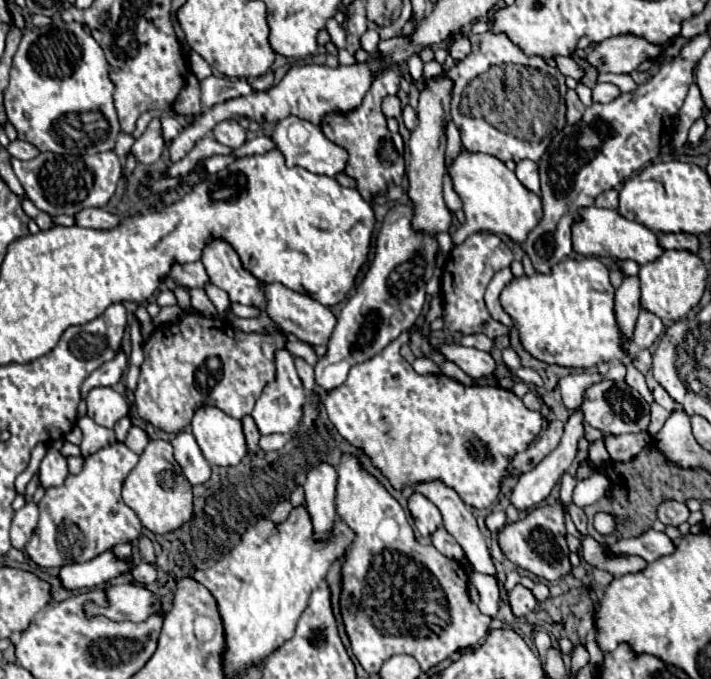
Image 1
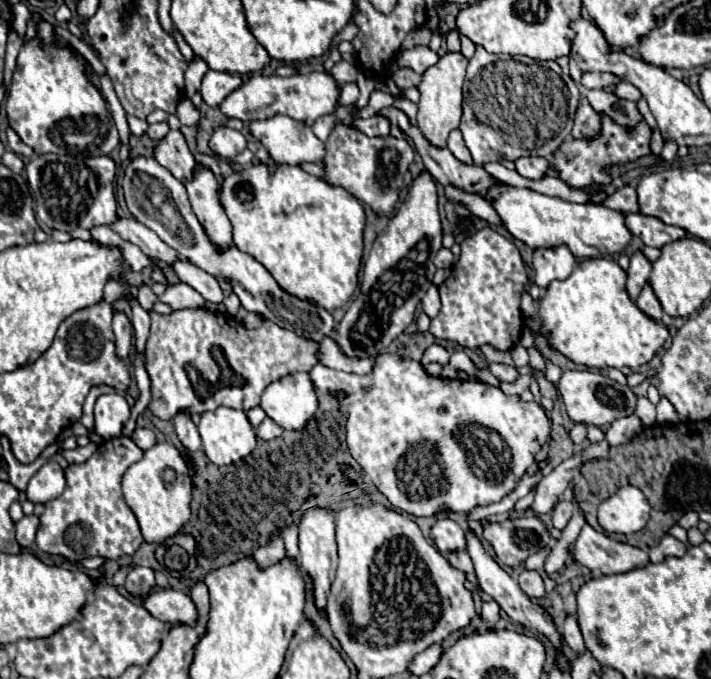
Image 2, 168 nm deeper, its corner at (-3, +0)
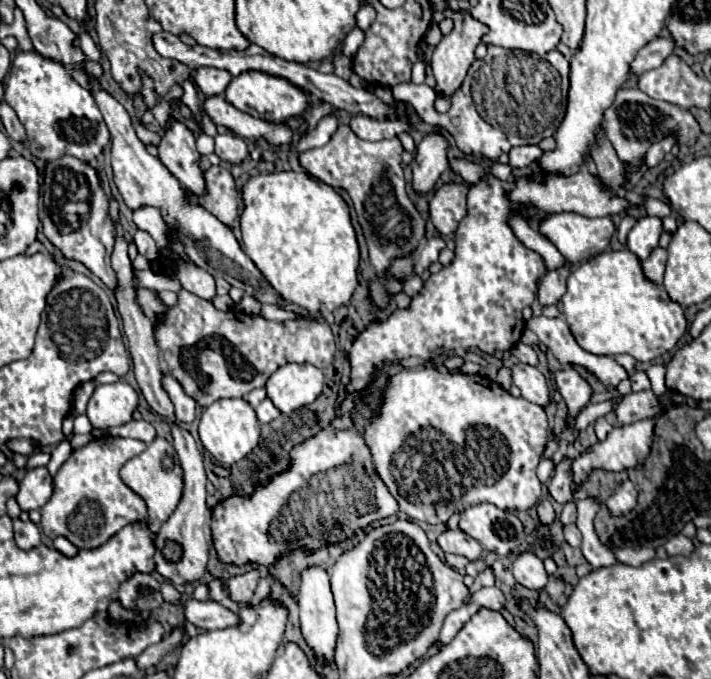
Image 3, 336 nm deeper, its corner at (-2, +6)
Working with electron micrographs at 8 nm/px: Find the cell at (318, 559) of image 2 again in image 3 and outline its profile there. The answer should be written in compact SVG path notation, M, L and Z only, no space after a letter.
M308 566L302 570L298 604L300 604L300 626L308 646L316 652L320 660L330 660L334 656L338 624L334 618L334 598L330 590L330 576L322 566Z

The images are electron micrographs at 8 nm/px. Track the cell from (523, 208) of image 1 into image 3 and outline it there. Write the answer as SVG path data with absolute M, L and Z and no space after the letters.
M560 212L560 214L546 214L544 218L540 218L538 232L546 236L566 260L570 260L572 264L580 264L590 256L596 256L598 252L604 252L608 248L610 238L616 232L616 226L612 218L586 218L576 212Z

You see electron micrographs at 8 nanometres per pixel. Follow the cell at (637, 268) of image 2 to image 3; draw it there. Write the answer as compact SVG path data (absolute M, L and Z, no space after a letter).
M644 216L642 220L636 222L636 226L630 230L628 234L628 242L626 242L626 248L636 254L636 258L640 262L644 262L652 250L658 246L658 238L662 234L662 222L660 218L650 218L650 216Z

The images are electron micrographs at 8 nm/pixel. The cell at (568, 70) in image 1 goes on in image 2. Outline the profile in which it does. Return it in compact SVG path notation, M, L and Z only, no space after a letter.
M587 72L583 74L583 86L585 88L611 88L621 82L619 76L609 74L609 72Z

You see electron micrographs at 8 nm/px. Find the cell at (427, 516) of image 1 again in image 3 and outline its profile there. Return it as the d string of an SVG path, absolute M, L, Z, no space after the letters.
M460 528L458 530L444 530L438 536L438 546L444 552L462 554L468 560L478 560L480 558L480 552L482 552L482 546L472 536L468 536L466 532L462 532Z

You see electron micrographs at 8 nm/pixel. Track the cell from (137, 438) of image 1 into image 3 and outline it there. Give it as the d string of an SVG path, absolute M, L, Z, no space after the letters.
M132 420L124 426L118 426L114 430L110 430L112 436L126 436L126 438L136 438L136 440L142 440L146 444L150 444L154 438L156 438L156 430L150 422L146 420Z

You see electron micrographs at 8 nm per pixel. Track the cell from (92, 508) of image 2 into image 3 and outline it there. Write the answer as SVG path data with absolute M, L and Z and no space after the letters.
M102 436L92 440L80 450L74 450L70 458L54 476L54 494L40 508L40 528L50 538L68 538L80 550L94 550L118 534L124 526L146 520L146 504L134 494L122 480L120 468L126 460L134 458L146 448L144 442L134 438Z

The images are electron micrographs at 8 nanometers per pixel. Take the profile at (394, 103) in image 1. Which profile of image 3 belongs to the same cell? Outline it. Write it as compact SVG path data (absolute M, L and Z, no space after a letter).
M352 116L350 128L356 136L362 140L384 140L384 138L394 138L398 132L409 132L410 126L402 120L396 121L378 121L368 116Z

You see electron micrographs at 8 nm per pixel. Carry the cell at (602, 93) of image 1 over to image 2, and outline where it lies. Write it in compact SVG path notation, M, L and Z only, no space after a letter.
M621 82L621 84L617 84L617 86L615 86L615 94L617 94L619 98L633 100L633 102L637 102L637 100L641 100L641 98L643 98L641 90L639 90L639 88L635 88L635 86L633 86L633 84L629 84L629 82Z

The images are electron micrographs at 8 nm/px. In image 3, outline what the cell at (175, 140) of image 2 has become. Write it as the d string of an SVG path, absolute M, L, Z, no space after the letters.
M136 126L136 134L138 134L138 138L140 138L144 144L154 144L154 146L160 146L162 134L158 134L158 132L154 132L154 130L148 130L146 126Z

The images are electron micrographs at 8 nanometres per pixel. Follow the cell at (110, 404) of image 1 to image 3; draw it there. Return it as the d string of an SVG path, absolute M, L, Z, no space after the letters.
M126 382L96 386L86 416L94 428L108 430L132 420L132 412L138 406L138 394Z

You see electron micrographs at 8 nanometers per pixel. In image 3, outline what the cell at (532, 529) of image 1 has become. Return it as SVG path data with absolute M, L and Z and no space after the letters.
M494 504L466 508L462 512L460 528L498 556L518 552L520 544L528 538L520 518L508 510L496 508Z

